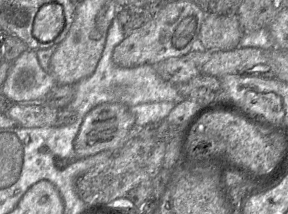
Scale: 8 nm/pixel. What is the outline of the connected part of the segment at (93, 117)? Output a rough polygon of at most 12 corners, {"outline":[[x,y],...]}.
{"outline":[[120,103],[85,115],[74,139],[77,158],[118,150],[134,135]]}

